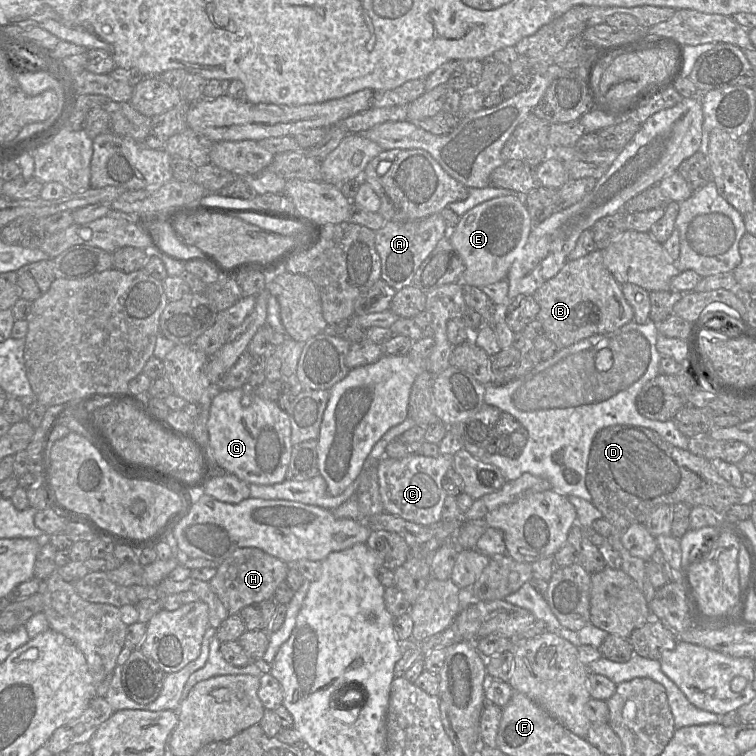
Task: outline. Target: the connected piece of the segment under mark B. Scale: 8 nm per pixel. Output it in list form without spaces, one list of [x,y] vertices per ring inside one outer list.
[[[594,250],[576,260],[567,260],[562,269],[532,296],[539,306],[536,318],[542,325],[543,334],[558,349],[566,348],[594,335],[613,332],[634,319],[633,309],[624,298],[620,284],[604,266],[603,254],[600,250]]]

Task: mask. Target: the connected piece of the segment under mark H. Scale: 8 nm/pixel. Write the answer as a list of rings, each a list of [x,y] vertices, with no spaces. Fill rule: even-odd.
[[[241,548],[216,567],[216,574],[210,580],[209,585],[230,615],[239,614],[243,608],[249,605],[271,599],[278,585],[286,580],[287,571],[288,564],[280,559],[257,548]]]

